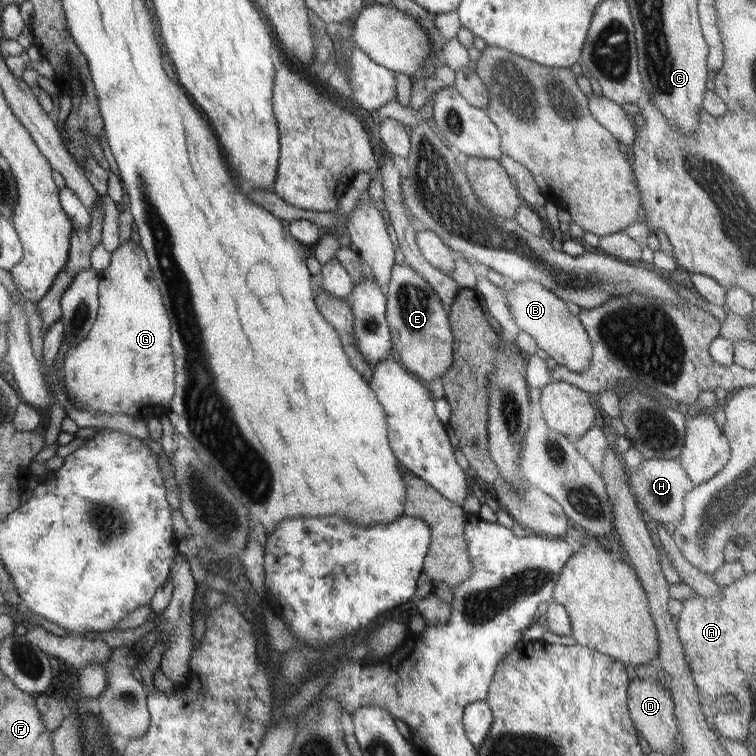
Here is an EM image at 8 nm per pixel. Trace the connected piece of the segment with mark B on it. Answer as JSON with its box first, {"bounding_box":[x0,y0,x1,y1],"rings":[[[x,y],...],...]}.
{"bounding_box":[504,281,593,373],"rings":[[[508,281],[504,290],[506,290],[506,305],[520,331],[530,335],[539,348],[547,352],[550,358],[554,358],[558,365],[566,366],[577,373],[590,368],[593,357],[592,343],[581,321],[570,312],[566,302],[535,281],[524,283]]]}

